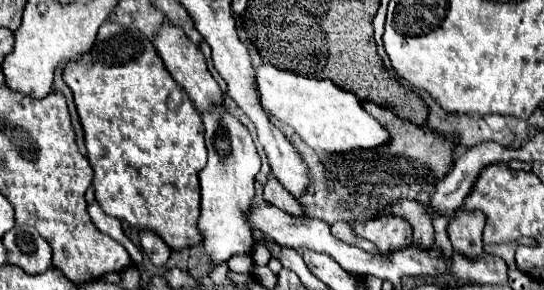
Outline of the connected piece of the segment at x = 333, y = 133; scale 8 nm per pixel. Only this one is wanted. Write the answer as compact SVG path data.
M273 65L255 67L255 81L259 103L263 111L289 127L317 153L373 149L387 143L387 131L369 113L361 109L359 97L339 89L329 79L311 79Z

